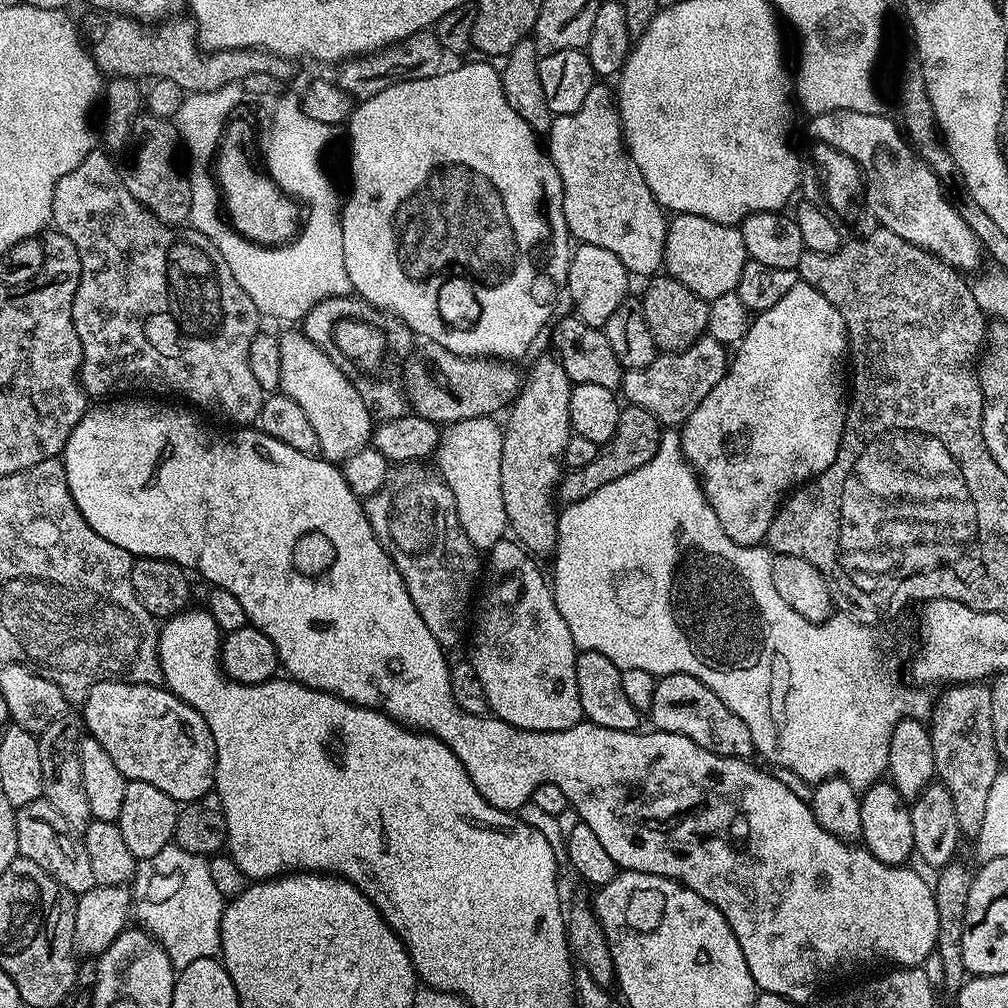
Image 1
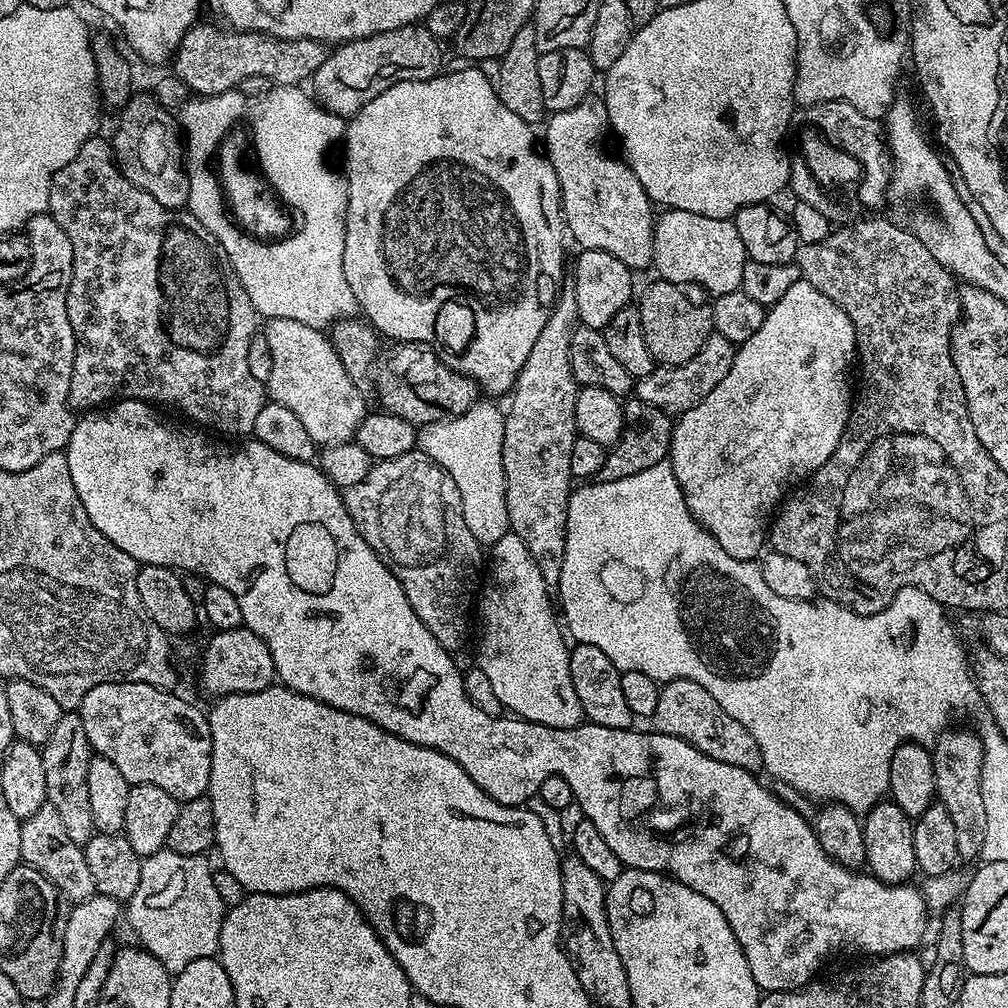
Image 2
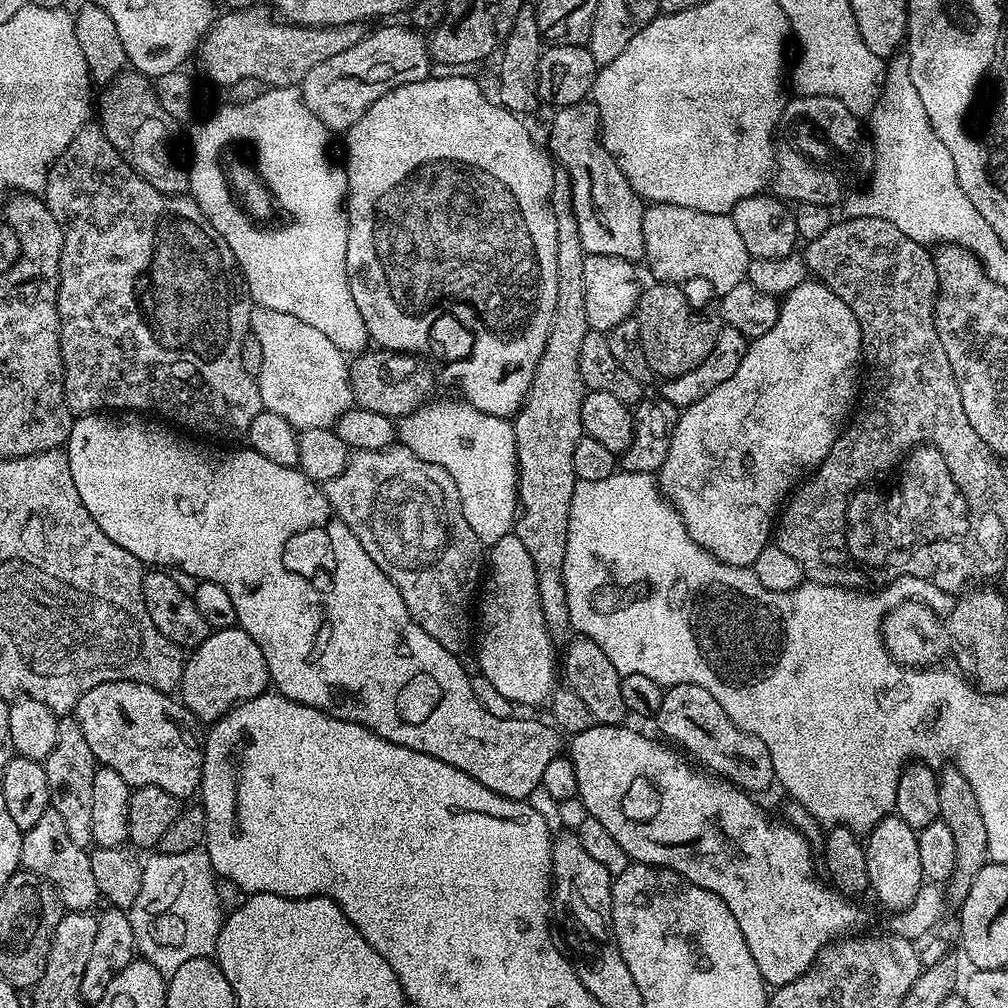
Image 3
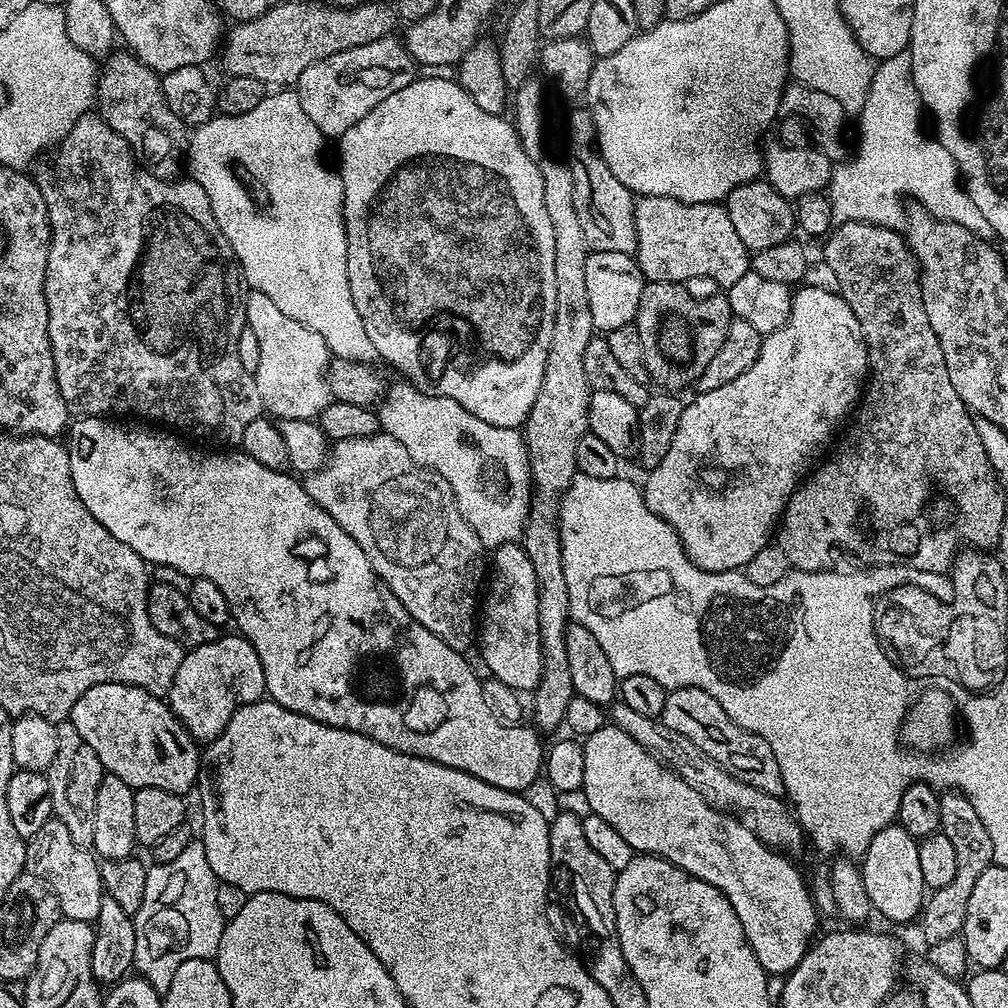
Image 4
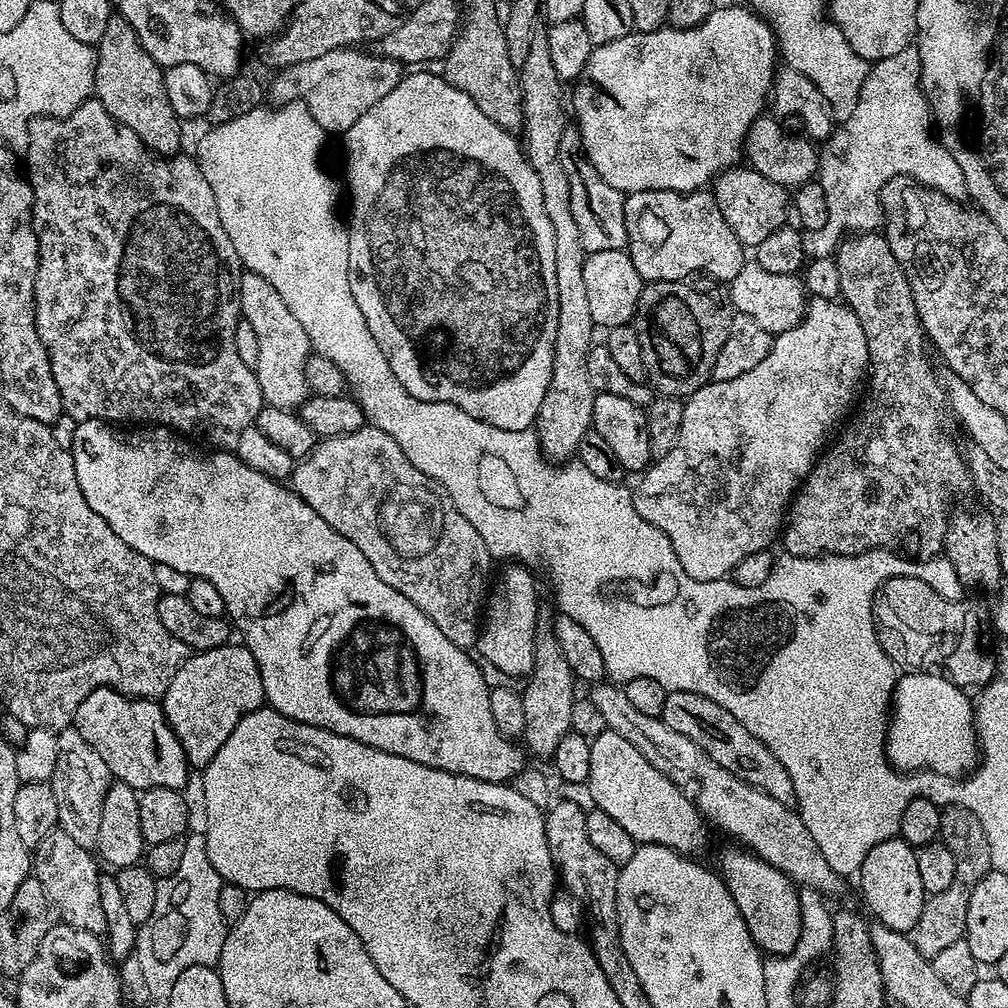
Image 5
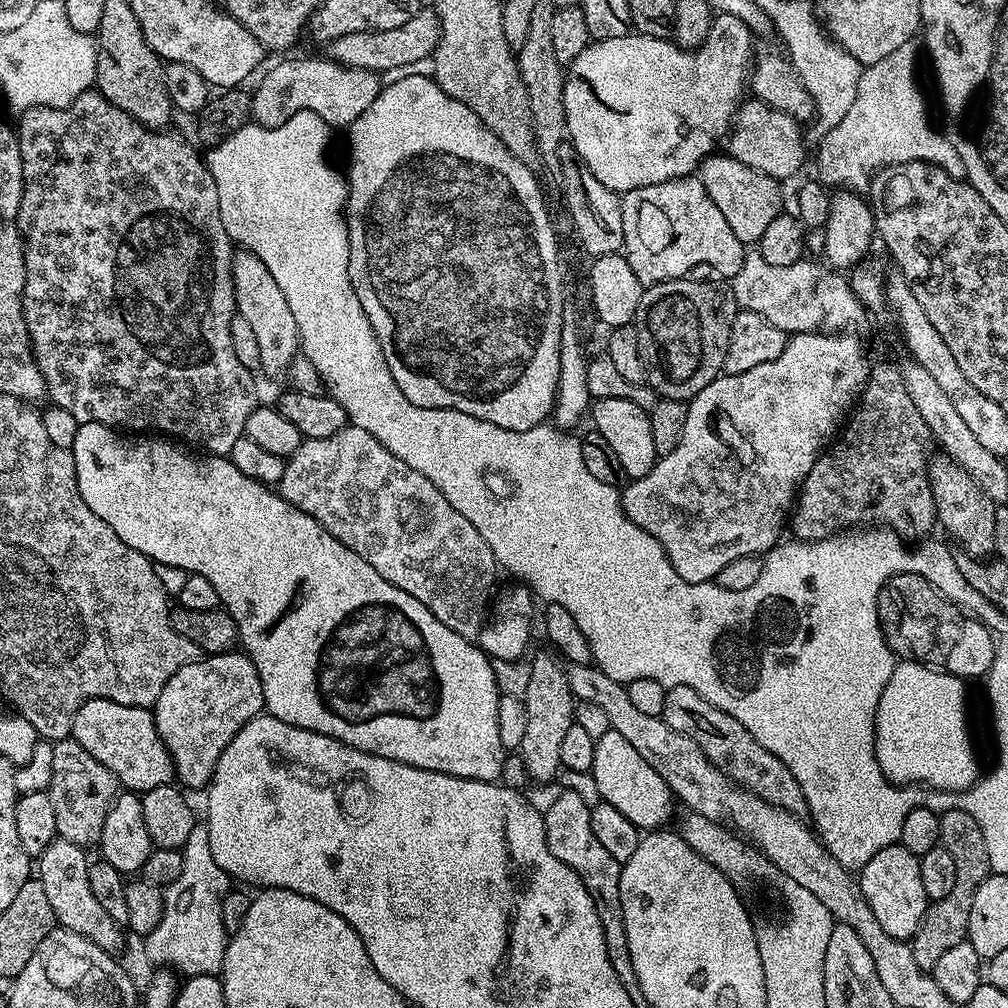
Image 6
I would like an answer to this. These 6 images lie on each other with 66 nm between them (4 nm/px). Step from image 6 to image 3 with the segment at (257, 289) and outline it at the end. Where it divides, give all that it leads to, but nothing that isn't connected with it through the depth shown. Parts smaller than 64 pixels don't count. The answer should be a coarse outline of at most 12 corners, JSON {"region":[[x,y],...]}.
{"region":[[259,306],[263,411],[301,432],[353,407],[349,361],[302,318]]}

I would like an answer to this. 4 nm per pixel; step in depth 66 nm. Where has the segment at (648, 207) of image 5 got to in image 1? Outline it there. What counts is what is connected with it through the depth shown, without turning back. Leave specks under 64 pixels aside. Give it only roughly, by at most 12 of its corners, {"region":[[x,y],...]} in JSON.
{"region":[[668,221],[667,275],[706,301],[735,292],[737,225]]}

